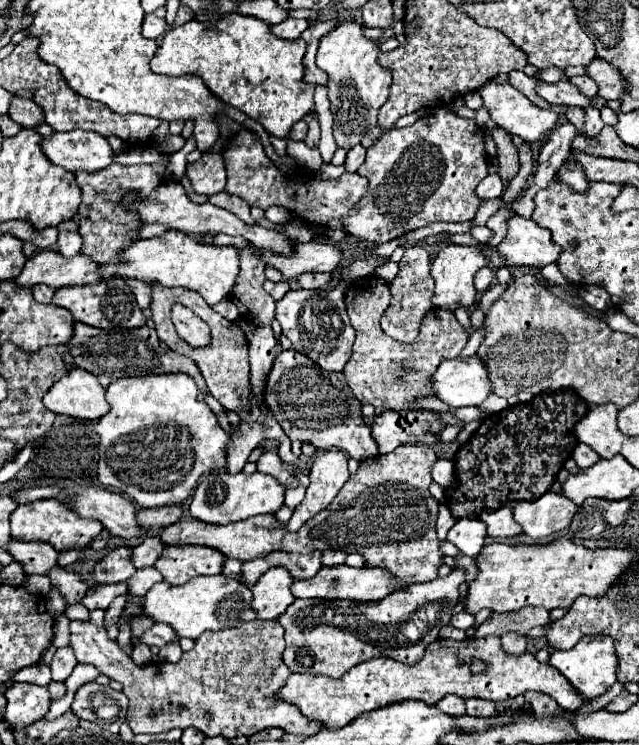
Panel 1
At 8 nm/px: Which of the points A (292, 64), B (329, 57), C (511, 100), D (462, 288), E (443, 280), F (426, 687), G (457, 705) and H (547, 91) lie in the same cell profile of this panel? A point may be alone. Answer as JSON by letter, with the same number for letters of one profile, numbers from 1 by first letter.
{"A":1,"B":2,"C":3,"D":4,"E":4,"F":5,"G":6,"H":7}

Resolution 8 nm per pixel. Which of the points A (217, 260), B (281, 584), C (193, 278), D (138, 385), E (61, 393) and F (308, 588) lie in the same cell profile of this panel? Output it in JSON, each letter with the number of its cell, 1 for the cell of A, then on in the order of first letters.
{"A":1,"B":2,"C":1,"D":3,"E":4,"F":5}

